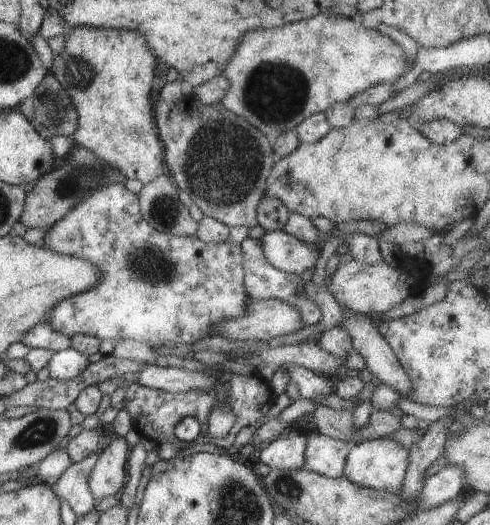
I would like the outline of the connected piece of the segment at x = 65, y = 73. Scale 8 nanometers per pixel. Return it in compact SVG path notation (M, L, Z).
M81 25L65 33L63 51L53 55L49 70L67 89L77 109L79 127L71 134L74 147L87 148L123 173L127 180L139 180L143 185L166 173L151 104L156 63L143 33Z

